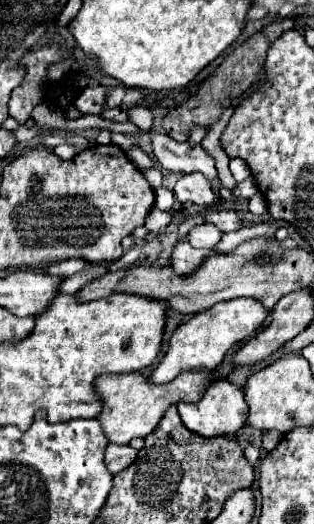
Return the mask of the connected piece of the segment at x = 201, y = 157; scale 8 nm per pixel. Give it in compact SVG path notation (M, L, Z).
M149 131L149 135L153 143L153 155L159 159L163 169L181 173L201 171L209 181L217 177L215 159L201 145L191 147L189 143L177 143L159 131Z

